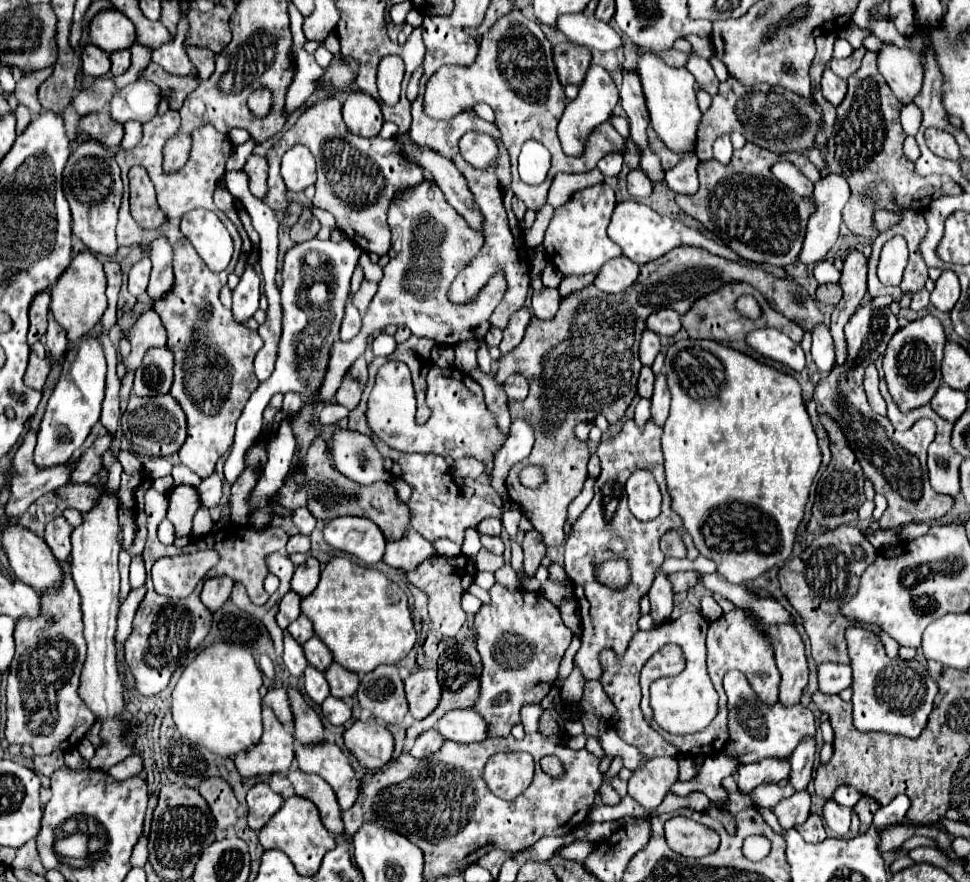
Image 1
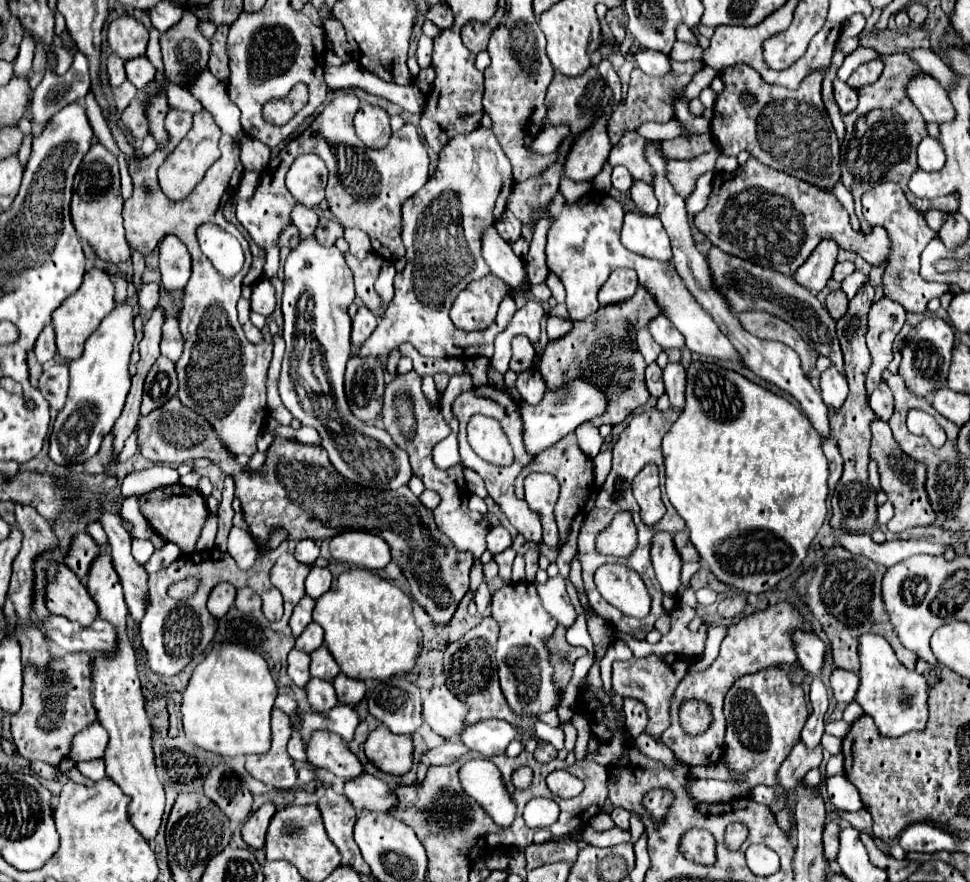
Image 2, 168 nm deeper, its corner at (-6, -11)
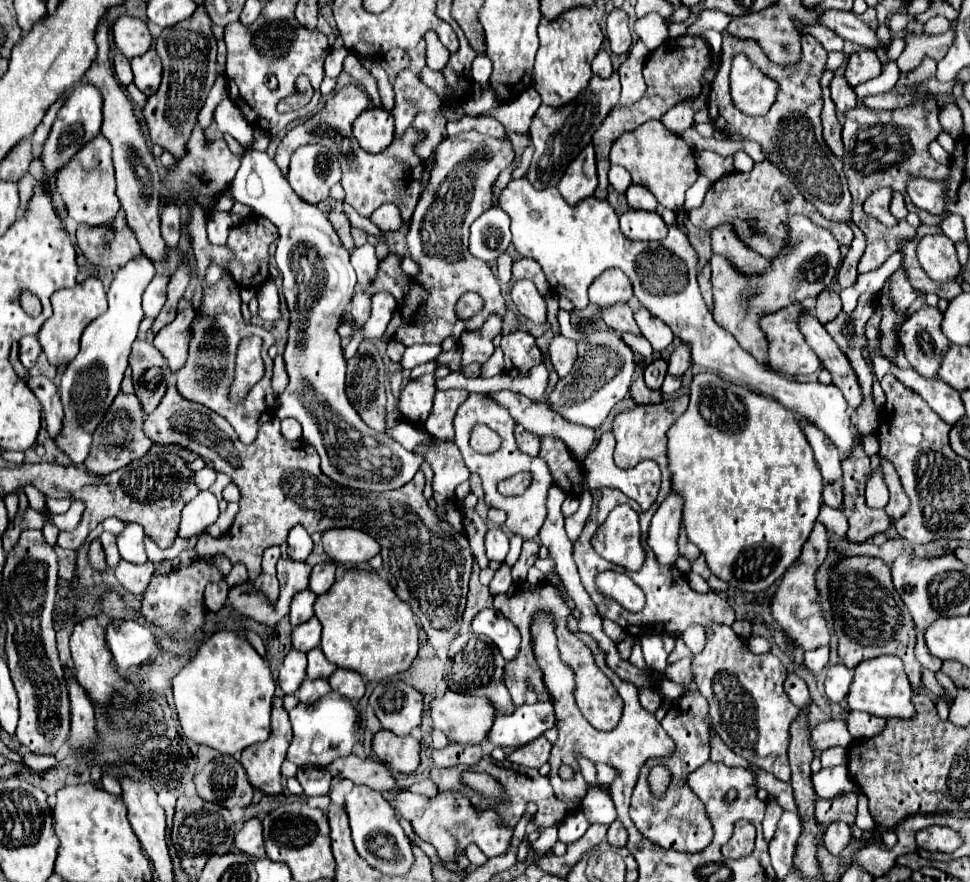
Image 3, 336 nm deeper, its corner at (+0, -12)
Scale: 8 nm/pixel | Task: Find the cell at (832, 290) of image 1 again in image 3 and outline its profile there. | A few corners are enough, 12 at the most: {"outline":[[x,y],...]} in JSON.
{"outline":[[826,290],[816,298],[814,314],[826,324],[842,312],[840,294]]}

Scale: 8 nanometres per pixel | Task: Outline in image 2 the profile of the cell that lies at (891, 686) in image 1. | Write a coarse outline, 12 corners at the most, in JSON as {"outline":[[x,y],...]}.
{"outline":[[880,635],[858,639],[856,701],[882,737],[924,731],[928,683]]}

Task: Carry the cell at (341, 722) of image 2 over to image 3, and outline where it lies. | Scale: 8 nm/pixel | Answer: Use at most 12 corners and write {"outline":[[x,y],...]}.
{"outline":[[330,692],[290,710],[286,758],[326,768],[352,754],[360,714]]}

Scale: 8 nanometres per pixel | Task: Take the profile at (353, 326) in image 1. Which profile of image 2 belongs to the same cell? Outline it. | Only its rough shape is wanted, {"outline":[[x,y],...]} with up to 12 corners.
{"outline":[[360,305],[352,319],[352,345],[372,335],[376,317]]}

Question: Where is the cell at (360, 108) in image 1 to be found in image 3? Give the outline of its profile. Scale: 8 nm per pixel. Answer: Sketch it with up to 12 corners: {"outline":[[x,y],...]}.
{"outline":[[368,108],[354,122],[366,152],[382,152],[394,138],[394,118]]}

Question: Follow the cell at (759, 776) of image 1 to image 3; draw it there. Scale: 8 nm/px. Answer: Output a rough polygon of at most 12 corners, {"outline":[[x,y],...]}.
{"outline":[[828,720],[812,730],[820,752],[848,746],[854,738],[846,720]]}

